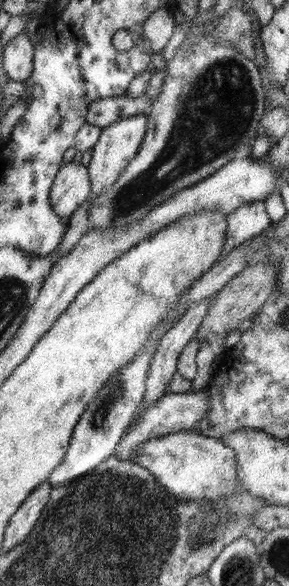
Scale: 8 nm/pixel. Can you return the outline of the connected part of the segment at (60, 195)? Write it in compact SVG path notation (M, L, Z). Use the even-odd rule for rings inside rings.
M68 162L60 167L53 180L49 199L59 217L70 215L88 198L91 180L88 169L81 163Z

